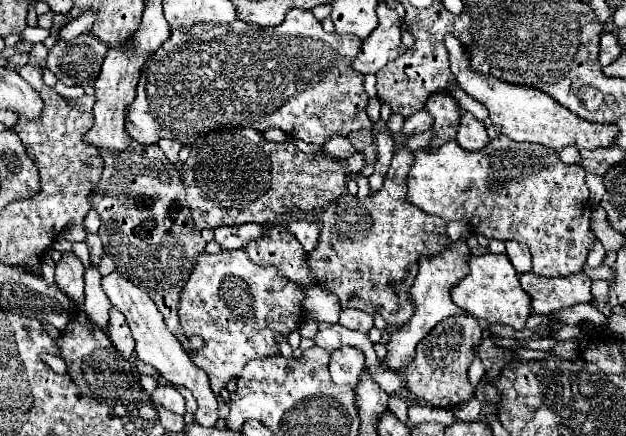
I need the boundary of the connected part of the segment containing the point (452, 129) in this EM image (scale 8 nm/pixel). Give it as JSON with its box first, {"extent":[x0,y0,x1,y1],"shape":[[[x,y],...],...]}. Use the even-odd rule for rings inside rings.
{"extent":[425,94,461,150],"shape":[[[435,94],[435,96],[431,96],[427,100],[425,110],[433,118],[433,128],[431,128],[433,138],[431,138],[427,148],[435,150],[441,144],[445,144],[445,142],[455,138],[459,116],[461,116],[461,108],[449,94]]]}

